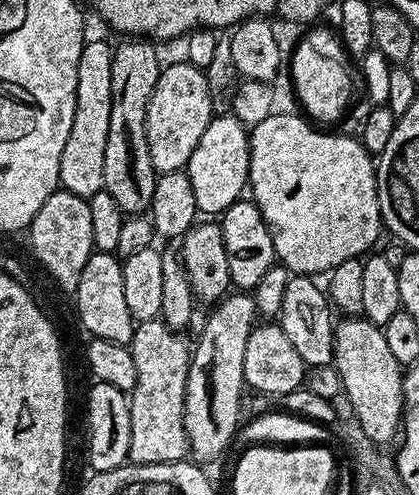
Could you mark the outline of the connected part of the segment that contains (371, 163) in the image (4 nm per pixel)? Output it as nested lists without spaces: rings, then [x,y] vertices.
[[[274,111],[270,117],[263,119],[263,123],[252,126],[249,134],[249,183],[247,189],[251,194],[252,201],[259,207],[259,211],[271,231],[271,239],[275,243],[275,251],[277,252],[277,261],[293,275],[328,274],[330,269],[339,267],[339,263],[343,263],[352,257],[361,257],[368,254],[372,250],[369,248],[376,243],[377,236],[383,233],[381,212],[379,211],[379,191],[377,190],[377,166],[374,154],[366,151],[364,145],[356,136],[348,137],[345,133],[320,133],[319,130],[312,129],[312,127],[317,128],[310,124],[304,116],[298,115],[296,117],[293,113]]]

